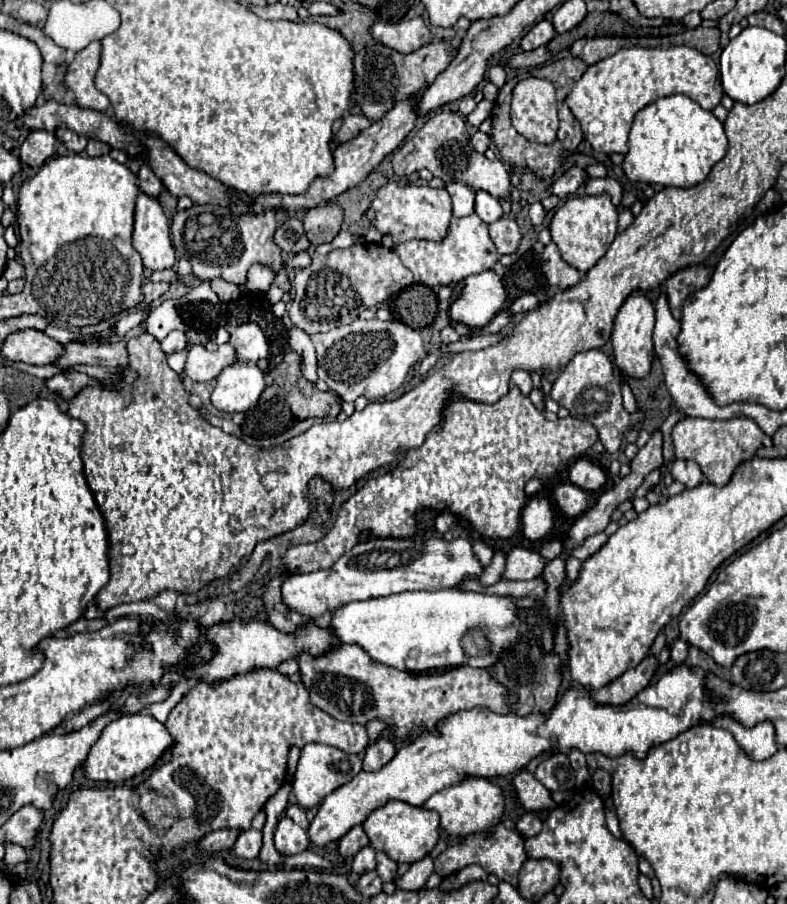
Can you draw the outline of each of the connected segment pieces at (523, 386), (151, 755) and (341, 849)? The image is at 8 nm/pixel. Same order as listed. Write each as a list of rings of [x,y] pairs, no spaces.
[[[522,369],[512,371],[510,383],[516,385],[516,387],[520,387],[520,391],[522,391],[524,395],[528,395],[528,393],[532,391],[532,379],[530,379],[530,373],[528,373],[528,371],[522,371]]]
[[[124,715],[116,721],[112,721],[98,737],[94,747],[90,749],[90,755],[84,763],[86,775],[94,781],[126,781],[142,771],[150,769],[170,747],[174,745],[174,737],[170,735],[168,727],[158,721],[152,715]]]
[[[354,825],[340,841],[338,841],[338,853],[342,857],[352,857],[356,855],[362,847],[368,845],[368,837],[362,829],[362,825]]]

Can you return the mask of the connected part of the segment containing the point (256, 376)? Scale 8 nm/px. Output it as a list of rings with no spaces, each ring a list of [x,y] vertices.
[[[234,361],[216,377],[212,405],[224,413],[248,411],[266,387],[264,373],[256,365]]]

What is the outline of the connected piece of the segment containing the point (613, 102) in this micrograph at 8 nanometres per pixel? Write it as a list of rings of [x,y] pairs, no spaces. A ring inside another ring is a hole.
[[[630,47],[620,49],[616,55],[592,65],[586,69],[582,79],[574,85],[566,103],[574,117],[580,121],[586,141],[590,141],[594,151],[602,153],[626,153],[628,151],[628,133],[632,127],[634,115],[646,105],[654,103],[660,97],[668,95],[688,95],[702,109],[712,111],[722,95],[722,83],[718,77],[716,63],[692,47],[668,47],[668,49],[644,49]],[[592,119],[602,121],[604,129],[600,135],[588,133],[588,123]]]

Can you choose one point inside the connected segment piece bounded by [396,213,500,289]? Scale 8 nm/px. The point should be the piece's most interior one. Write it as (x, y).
(468, 249)

